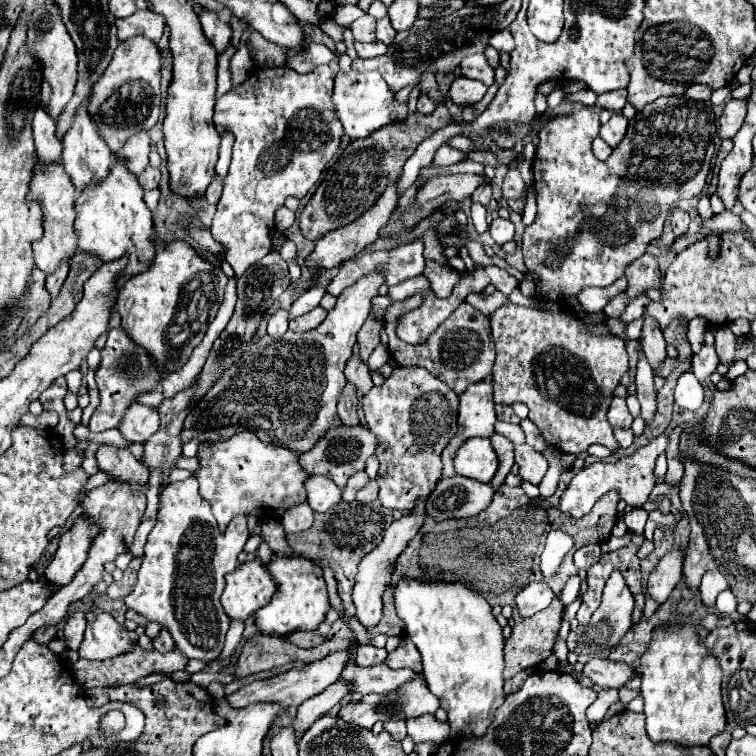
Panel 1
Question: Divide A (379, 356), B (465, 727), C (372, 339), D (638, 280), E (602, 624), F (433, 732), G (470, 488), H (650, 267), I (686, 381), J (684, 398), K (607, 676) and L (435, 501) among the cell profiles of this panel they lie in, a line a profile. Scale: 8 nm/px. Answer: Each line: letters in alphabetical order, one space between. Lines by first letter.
A
B
C
D H
E
F
G L
I J
K

